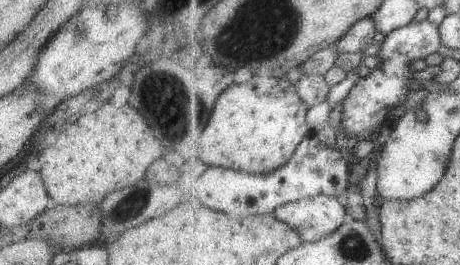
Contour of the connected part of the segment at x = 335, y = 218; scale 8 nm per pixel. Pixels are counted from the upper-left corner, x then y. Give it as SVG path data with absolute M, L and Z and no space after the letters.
M327 194L282 205L274 215L297 230L304 243L327 237L349 219L343 198Z

